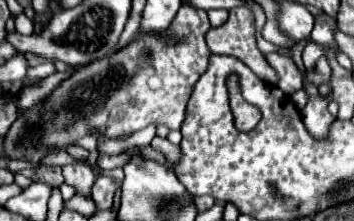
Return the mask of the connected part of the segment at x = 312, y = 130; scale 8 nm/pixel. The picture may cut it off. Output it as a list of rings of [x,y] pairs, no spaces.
[[[305,81],[305,91],[309,93],[309,103],[305,109],[301,109],[305,129],[309,135],[317,141],[325,141],[329,137],[329,127],[335,121],[335,117],[327,111],[327,99],[319,95],[317,87]]]

